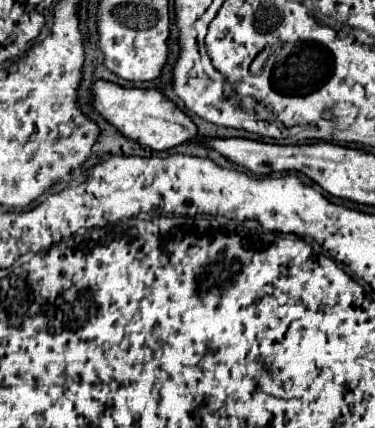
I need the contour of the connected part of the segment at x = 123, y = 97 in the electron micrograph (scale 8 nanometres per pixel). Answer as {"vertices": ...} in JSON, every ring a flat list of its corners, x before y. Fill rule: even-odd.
{"vertices":[[95,82,93,84,93,102,95,110,111,122,115,128,123,132,123,136,149,146,151,150,169,150,187,142,193,142,197,138,197,126,193,120,183,114,167,96,163,96,159,90,141,90,141,88,121,88,111,82]]}

